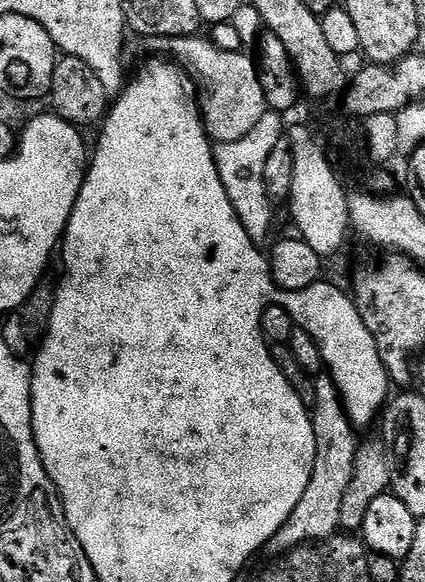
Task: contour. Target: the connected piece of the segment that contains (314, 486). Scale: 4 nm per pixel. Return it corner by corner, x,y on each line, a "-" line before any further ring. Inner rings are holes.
330,376
315,378
315,404
310,407
313,436
317,440
317,456
313,464
313,476
309,480
309,488
305,488
305,496
297,500
297,508
285,520
285,524
267,543
265,550
271,556
286,554
299,546
313,542
321,542
330,538
340,529
341,500
345,497
345,488
349,488
349,480
353,476
353,464
361,445
355,439
356,427
352,425
340,398
337,384

